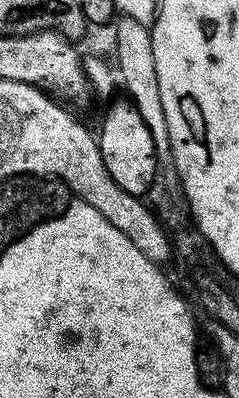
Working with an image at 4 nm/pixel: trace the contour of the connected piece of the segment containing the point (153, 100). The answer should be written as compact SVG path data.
M121 16L116 19L115 27L115 68L121 86L125 88L128 99L141 115L156 148L157 161L167 166L172 163L170 136L167 133L167 118L164 115L163 102L159 95L157 55L154 52L153 35L150 27L140 26L135 20Z

